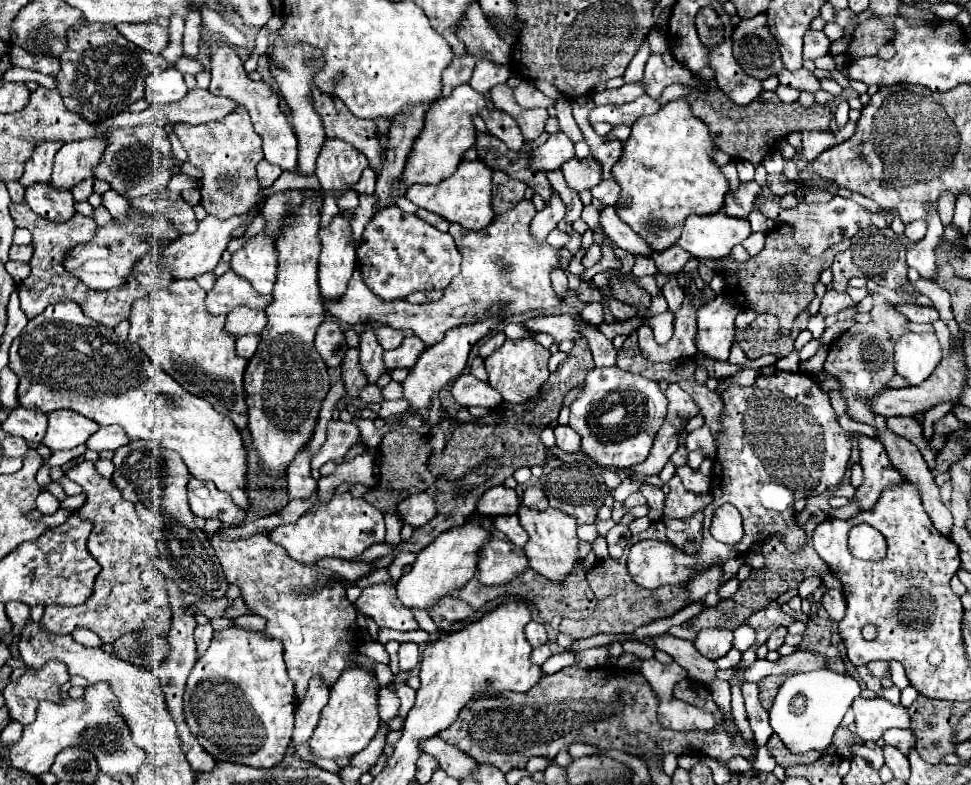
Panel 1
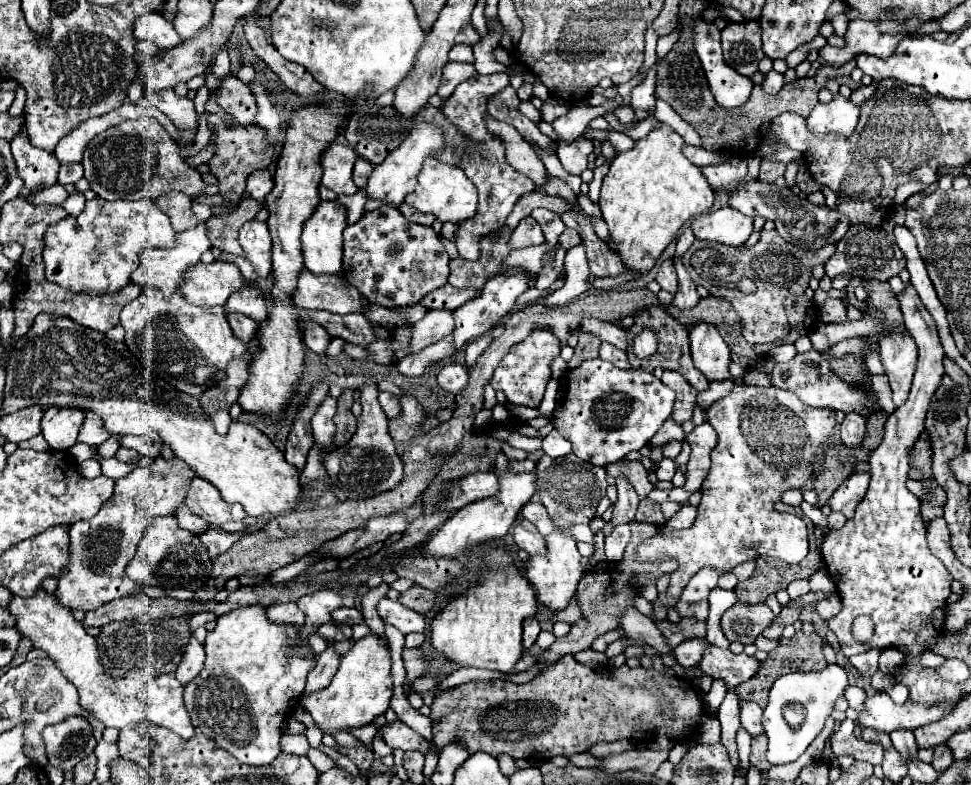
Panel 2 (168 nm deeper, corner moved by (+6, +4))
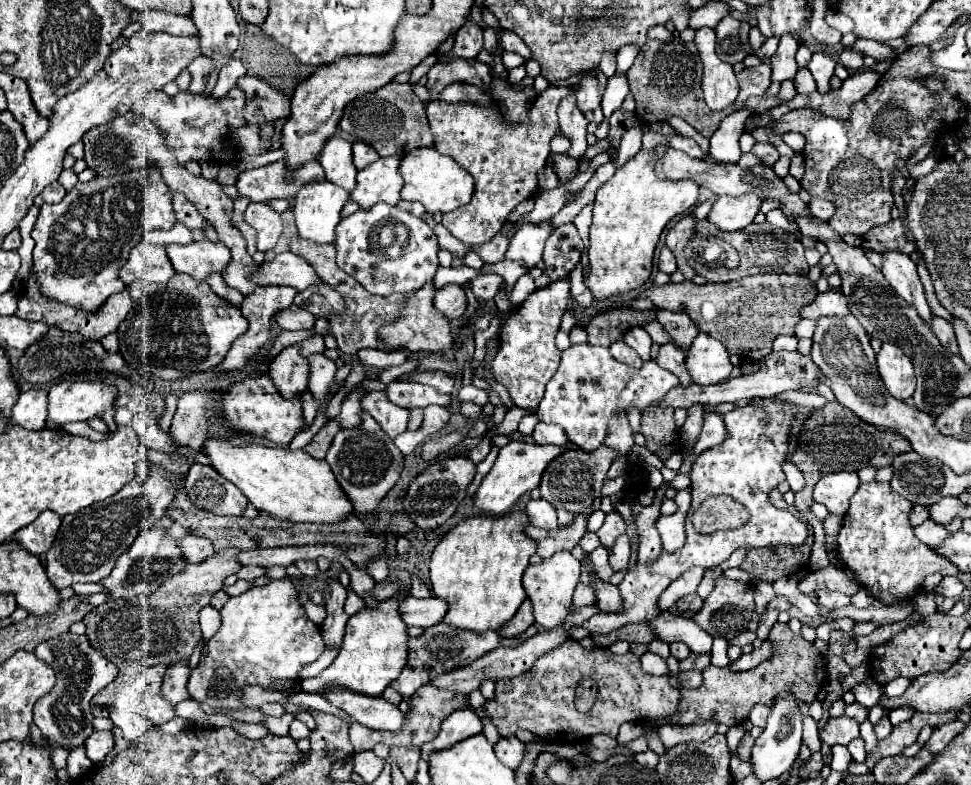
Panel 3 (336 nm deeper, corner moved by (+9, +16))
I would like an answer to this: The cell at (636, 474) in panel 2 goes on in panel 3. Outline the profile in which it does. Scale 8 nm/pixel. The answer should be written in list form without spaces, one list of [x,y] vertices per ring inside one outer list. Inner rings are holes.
[[[615,416],[609,424],[609,432],[607,432],[607,440],[605,446],[615,450],[619,456],[617,458],[627,458],[631,448],[633,448],[633,430],[627,422],[627,416]]]

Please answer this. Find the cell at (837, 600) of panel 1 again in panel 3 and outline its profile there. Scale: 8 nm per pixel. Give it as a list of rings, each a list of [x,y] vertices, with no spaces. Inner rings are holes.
[[[819,590],[817,594],[817,604],[827,608],[827,610],[835,610],[835,608],[843,608],[849,604],[849,598],[841,592],[833,592],[833,590]]]

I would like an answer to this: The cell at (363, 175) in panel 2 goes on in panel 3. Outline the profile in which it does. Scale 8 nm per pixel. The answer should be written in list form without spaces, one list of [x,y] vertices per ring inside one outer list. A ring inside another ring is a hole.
[[[363,142],[353,144],[353,164],[357,170],[363,170],[371,162],[375,162],[377,158],[379,158],[379,154],[369,144],[363,144]]]

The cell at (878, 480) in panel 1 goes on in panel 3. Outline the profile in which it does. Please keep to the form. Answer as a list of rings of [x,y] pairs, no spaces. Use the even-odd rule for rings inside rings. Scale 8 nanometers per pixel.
[[[855,472],[829,474],[817,482],[817,486],[813,490],[813,498],[815,498],[815,502],[825,504],[829,512],[845,516],[845,512],[849,508],[849,500],[857,492],[859,484],[861,482]]]

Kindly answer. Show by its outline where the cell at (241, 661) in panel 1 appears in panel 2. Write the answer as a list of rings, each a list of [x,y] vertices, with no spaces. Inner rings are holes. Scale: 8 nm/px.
[[[262,606],[222,614],[216,630],[206,638],[206,662],[200,676],[184,688],[184,706],[194,728],[214,738],[244,764],[270,764],[280,754],[284,720],[302,698],[306,676],[316,666],[316,658],[296,654],[298,642],[298,630],[270,622]]]

